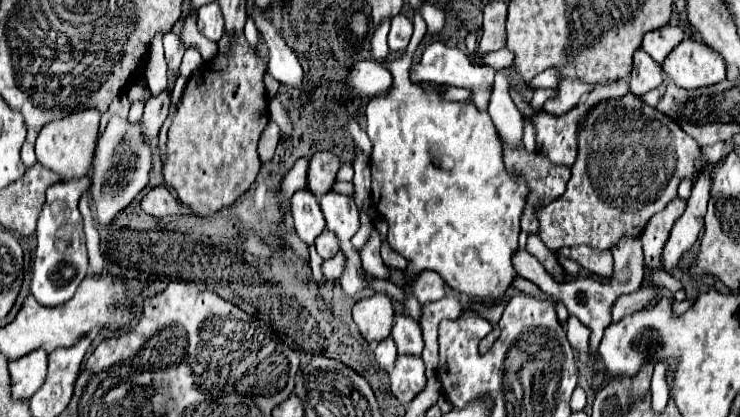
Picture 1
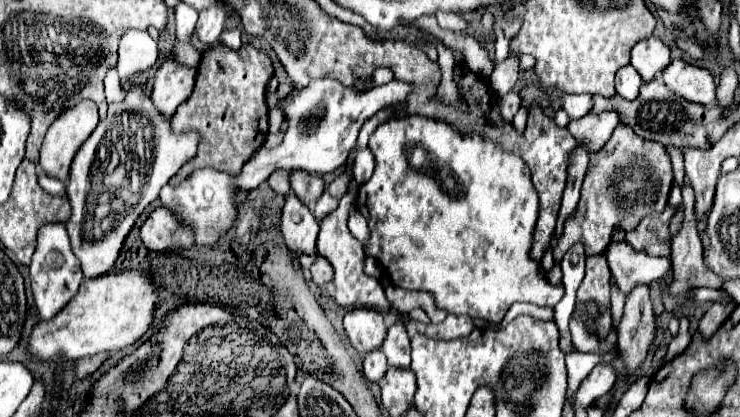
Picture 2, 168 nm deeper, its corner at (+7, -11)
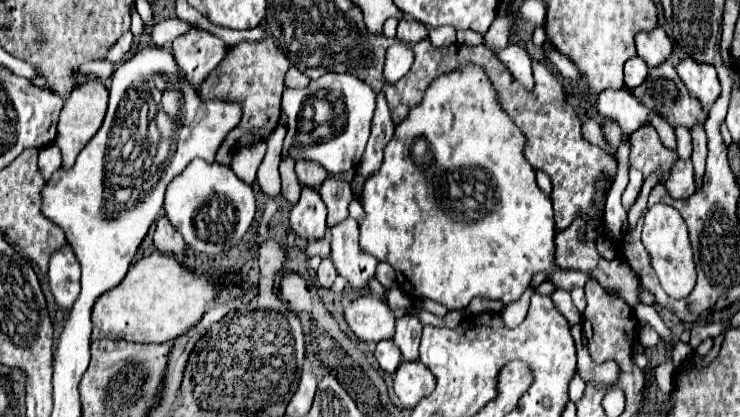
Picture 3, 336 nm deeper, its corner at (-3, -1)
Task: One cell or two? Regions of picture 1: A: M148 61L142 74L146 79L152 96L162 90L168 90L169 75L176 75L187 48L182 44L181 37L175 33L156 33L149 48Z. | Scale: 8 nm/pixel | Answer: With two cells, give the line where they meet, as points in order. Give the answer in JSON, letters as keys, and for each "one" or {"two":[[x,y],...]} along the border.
{"A":{"two":[[165,34],[161,42],[167,70],[170,73]]}}

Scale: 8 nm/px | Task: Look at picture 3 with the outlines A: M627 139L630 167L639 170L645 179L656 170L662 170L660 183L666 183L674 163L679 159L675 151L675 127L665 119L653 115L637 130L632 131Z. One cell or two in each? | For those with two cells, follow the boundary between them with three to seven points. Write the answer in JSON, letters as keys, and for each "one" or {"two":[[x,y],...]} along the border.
{"A":{"two":[[650,120],[659,139],[666,146],[674,150]]}}

